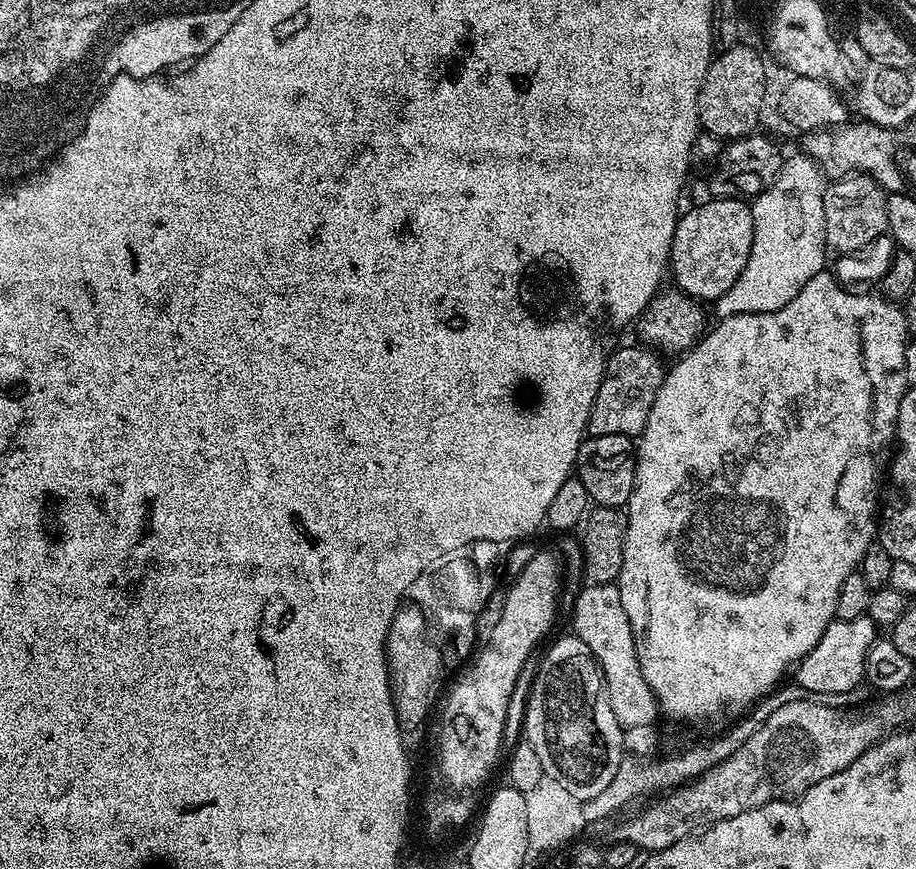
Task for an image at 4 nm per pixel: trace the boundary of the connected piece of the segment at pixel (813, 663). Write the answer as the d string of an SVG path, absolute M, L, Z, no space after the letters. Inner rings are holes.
M871 615L859 616L853 620L833 619L826 626L822 638L795 665L796 680L805 688L805 693L815 694L820 698L832 698L839 692L848 692L864 680L864 663L870 646L878 639L876 624Z

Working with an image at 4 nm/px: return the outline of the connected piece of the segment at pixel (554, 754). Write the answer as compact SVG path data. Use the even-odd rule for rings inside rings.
M567 634L556 640L543 653L540 666L528 695L528 709L524 711L523 739L538 753L542 762L545 777L554 779L559 785L570 790L580 801L594 798L594 794L602 794L610 782L614 782L614 774L618 774L618 766L623 762L625 729L618 726L618 718L614 718L614 710L610 710L608 693L604 690L604 681L596 660L590 654L590 646L582 642L574 634Z

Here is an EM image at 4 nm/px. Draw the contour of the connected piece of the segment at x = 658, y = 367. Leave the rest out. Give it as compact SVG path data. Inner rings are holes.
M639 347L620 348L607 357L606 371L590 410L588 436L622 434L636 438L643 432L646 418L650 418L650 406L654 406L654 398L658 398L658 390L664 381L666 364L655 351Z

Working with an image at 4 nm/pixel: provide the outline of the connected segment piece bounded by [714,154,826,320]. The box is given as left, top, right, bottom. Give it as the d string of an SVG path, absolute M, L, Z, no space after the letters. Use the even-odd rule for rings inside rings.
M803 154L789 155L778 178L774 178L772 185L751 201L754 242L750 246L750 258L734 286L714 302L720 320L734 314L782 310L782 306L786 306L786 302L790 302L810 278L825 271L825 187L826 177L816 161Z

